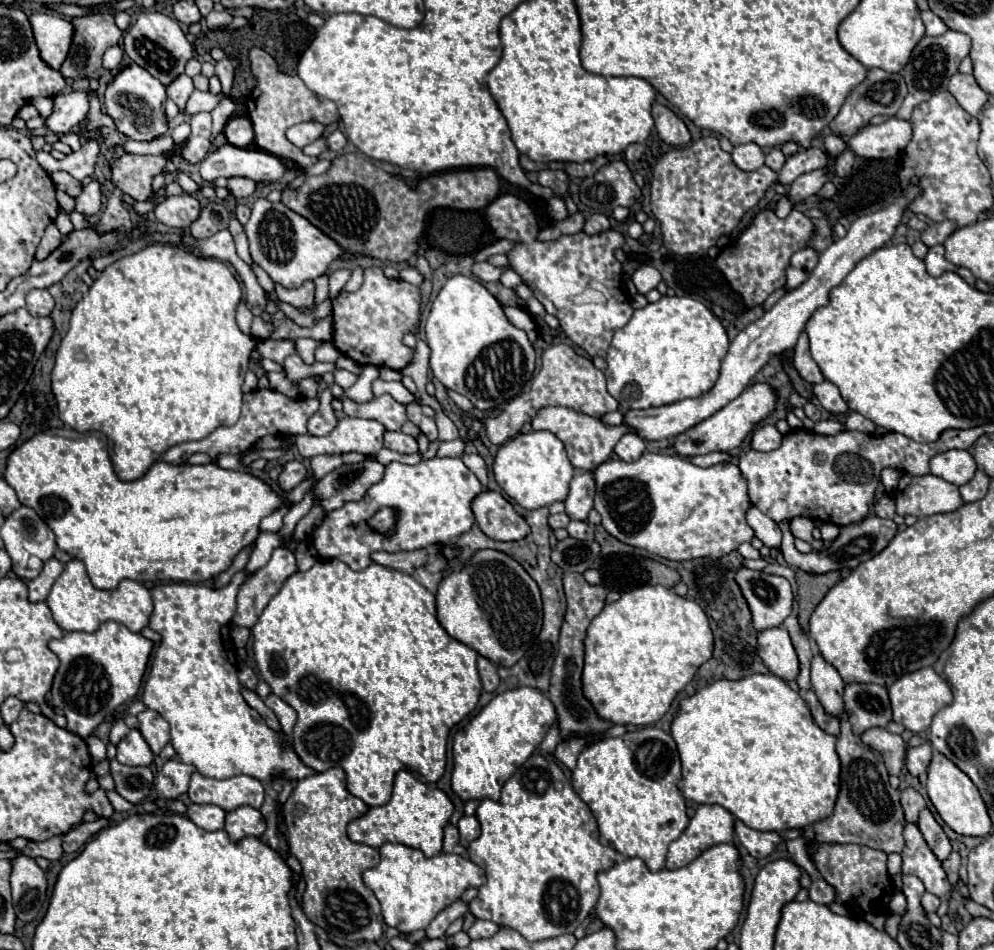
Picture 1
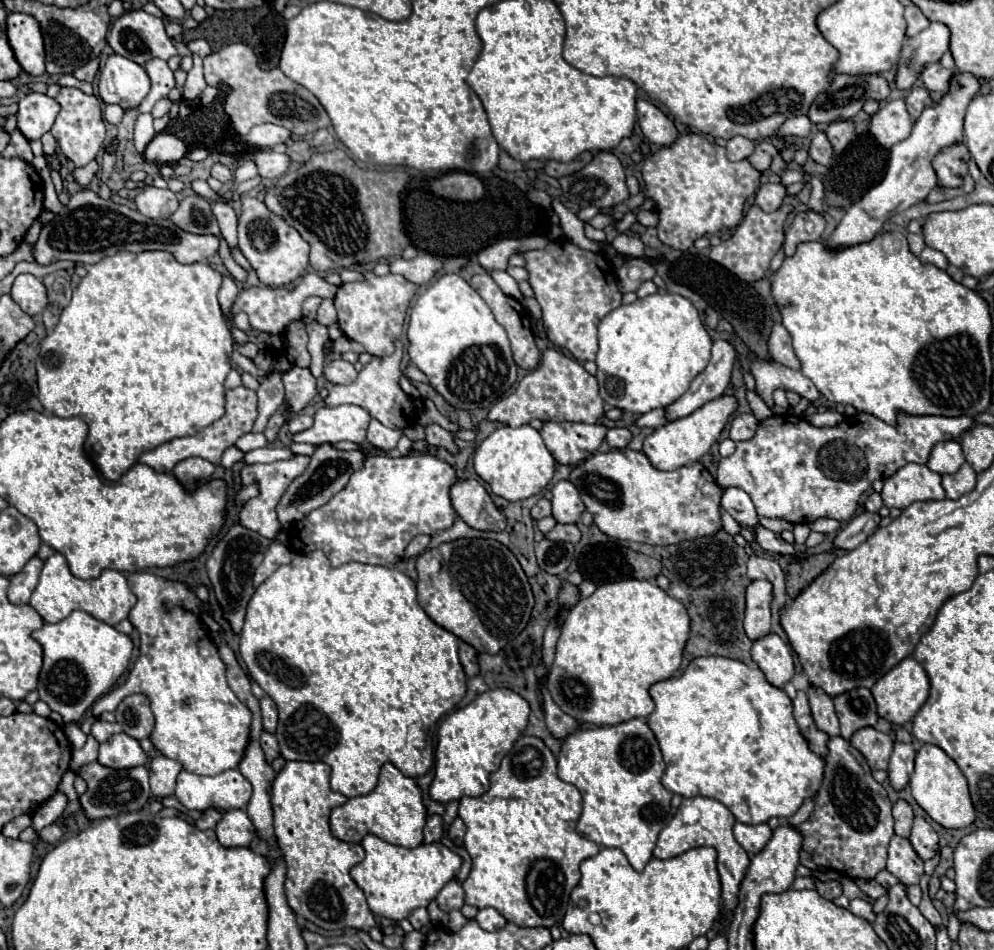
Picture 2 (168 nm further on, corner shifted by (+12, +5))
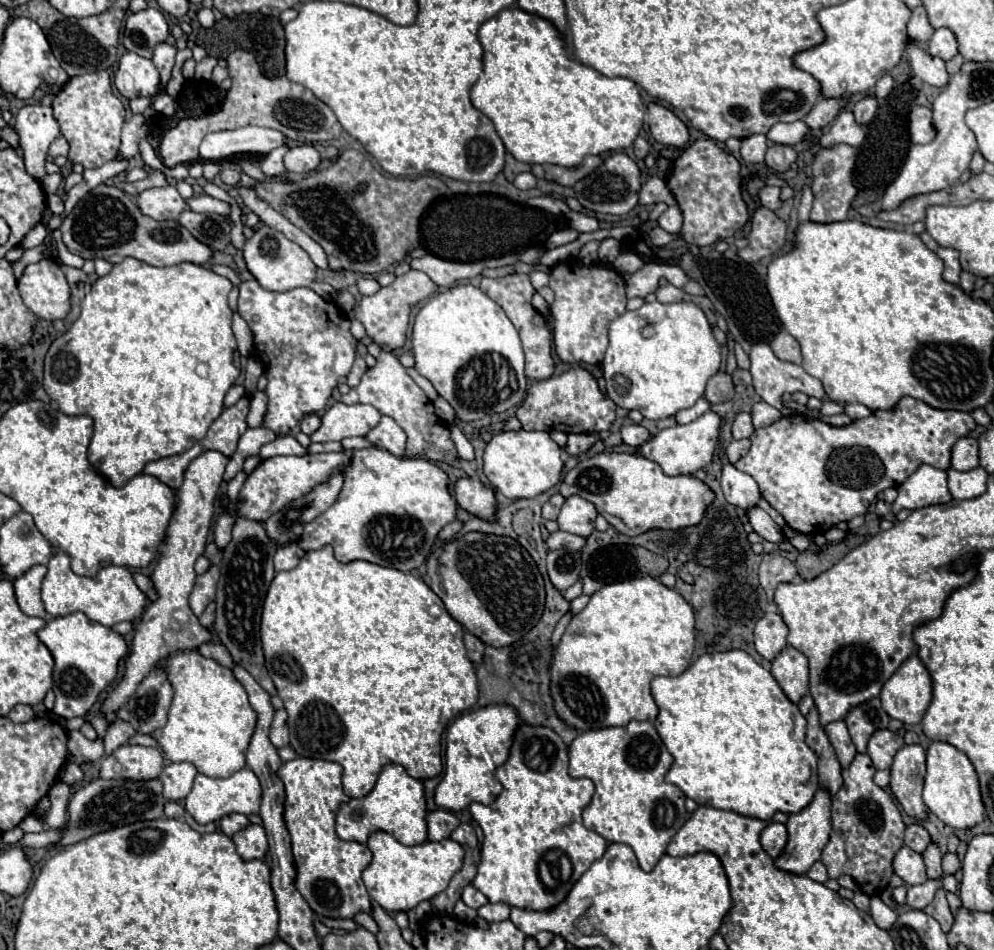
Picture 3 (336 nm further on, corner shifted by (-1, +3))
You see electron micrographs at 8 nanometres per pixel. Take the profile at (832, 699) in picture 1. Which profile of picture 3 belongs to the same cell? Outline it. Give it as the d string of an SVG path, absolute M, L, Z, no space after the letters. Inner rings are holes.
M843 721L829 723L825 731L827 731L827 737L829 737L835 753L837 753L837 759L841 763L841 769L847 769L851 765L853 757L857 755L857 751L855 751L855 745L853 745L853 741L851 741L851 737L847 733L845 723Z

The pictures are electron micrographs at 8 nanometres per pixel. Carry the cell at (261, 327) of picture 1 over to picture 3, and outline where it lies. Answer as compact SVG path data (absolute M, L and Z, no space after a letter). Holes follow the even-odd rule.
M255 279L243 281L239 285L237 311L253 331L255 355L261 357L261 363L265 365L263 375L267 377L267 389L265 389L267 413L261 425L271 429L275 435L291 435L297 429L299 425L297 421L301 421L303 415L325 409L332 391L338 385L339 377L351 371L353 359L357 355L357 339L349 331L351 321L343 315L341 309L335 307L333 301L325 301L309 287L297 287L285 293L273 293L273 291L265 291Z

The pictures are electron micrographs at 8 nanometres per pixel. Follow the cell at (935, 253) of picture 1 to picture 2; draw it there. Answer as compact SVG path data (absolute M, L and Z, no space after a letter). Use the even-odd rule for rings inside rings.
M926 247L926 249L920 253L920 261L922 261L922 263L932 263L932 265L936 265L936 267L940 267L940 269L946 269L946 267L948 267L946 257L944 257L940 251L930 249L930 247Z

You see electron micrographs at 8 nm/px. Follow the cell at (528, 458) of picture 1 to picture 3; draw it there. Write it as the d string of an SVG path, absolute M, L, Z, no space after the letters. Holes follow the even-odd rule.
M501 431L485 447L483 473L491 487L509 499L529 499L551 489L561 479L563 459L559 445L549 437L547 431Z

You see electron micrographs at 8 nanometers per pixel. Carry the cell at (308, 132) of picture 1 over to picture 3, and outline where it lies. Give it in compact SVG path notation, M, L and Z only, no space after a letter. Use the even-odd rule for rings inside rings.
M241 127L233 131L209 133L199 145L199 157L203 161L225 161L241 153L267 155L285 143L285 135L265 127Z

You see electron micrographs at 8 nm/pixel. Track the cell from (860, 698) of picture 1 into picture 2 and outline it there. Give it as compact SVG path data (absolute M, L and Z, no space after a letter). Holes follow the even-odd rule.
M856 687L852 691L840 693L834 697L836 715L840 719L840 733L844 739L850 739L854 731L876 725L878 713L870 689Z

